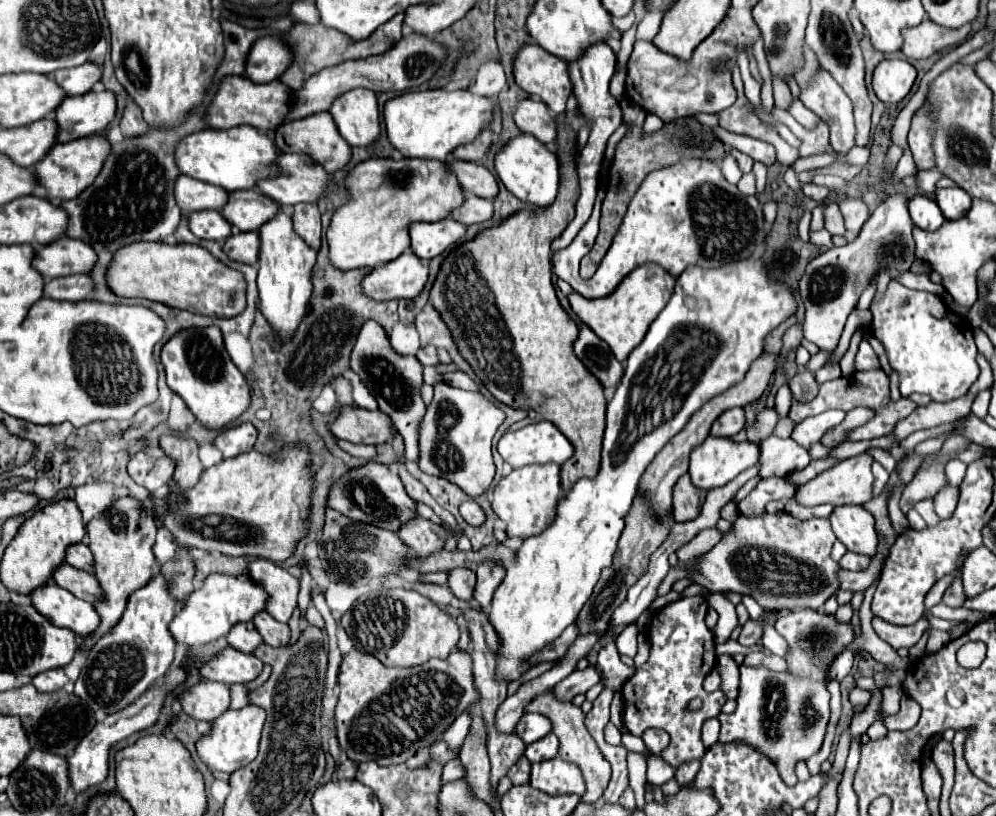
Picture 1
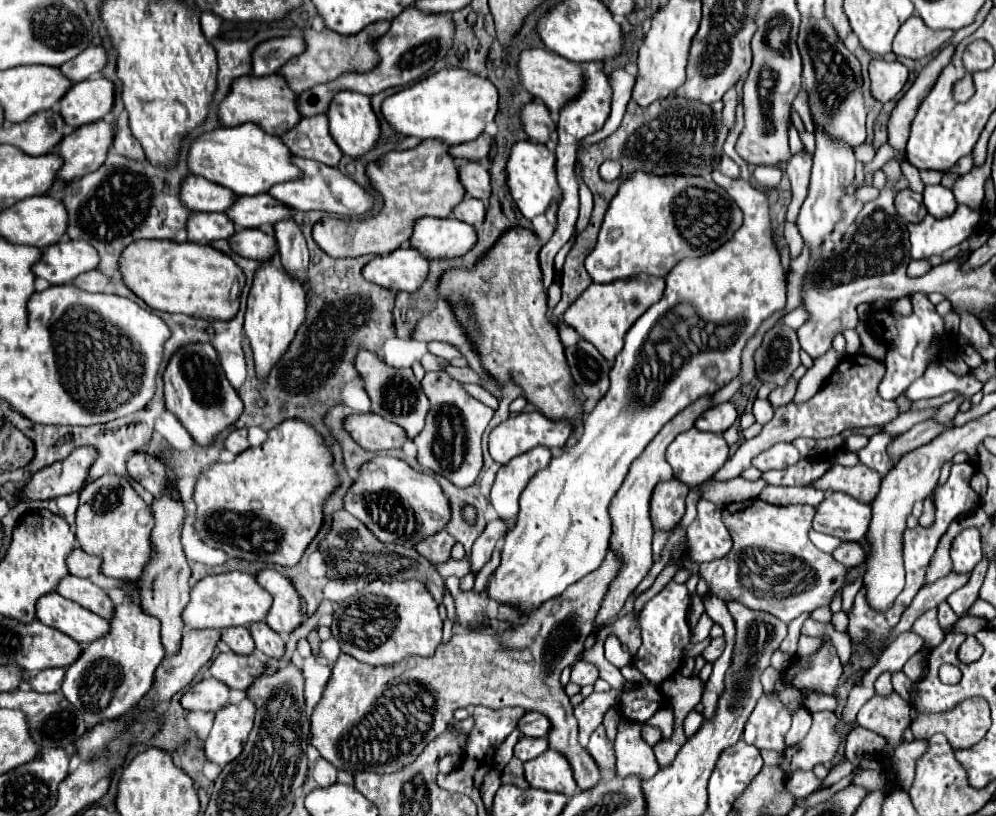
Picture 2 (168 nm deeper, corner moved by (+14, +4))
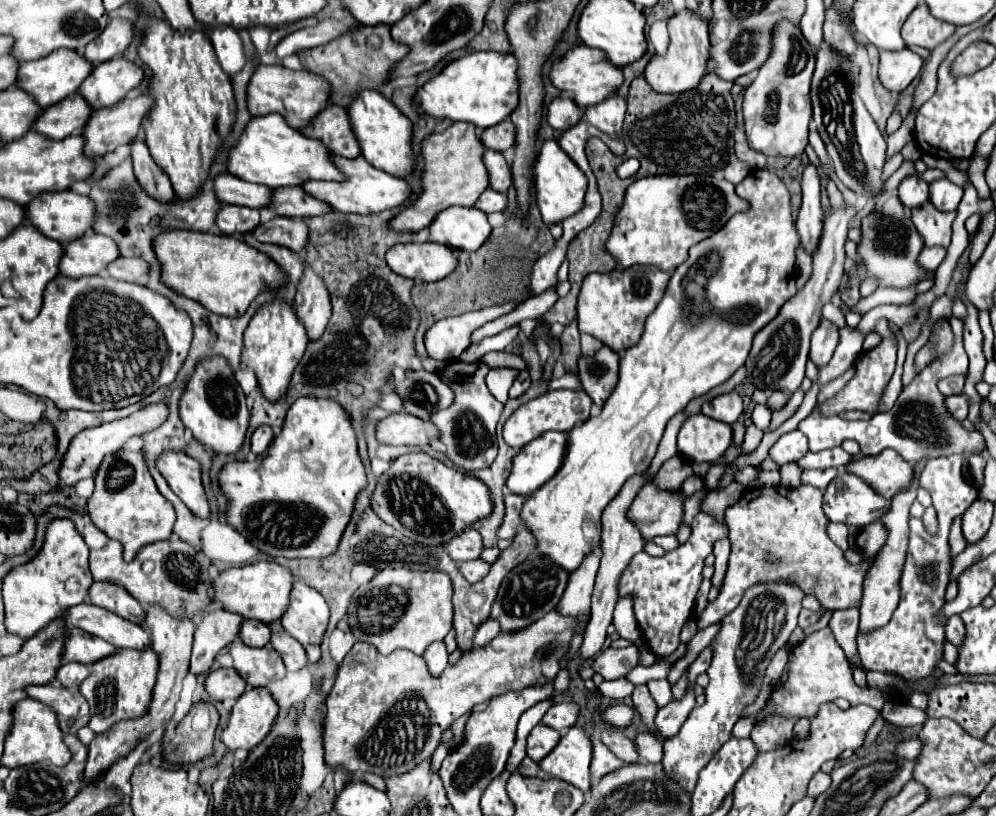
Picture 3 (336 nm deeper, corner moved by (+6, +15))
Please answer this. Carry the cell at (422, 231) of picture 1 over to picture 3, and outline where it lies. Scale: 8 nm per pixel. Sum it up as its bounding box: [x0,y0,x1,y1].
[430,206,490,250]

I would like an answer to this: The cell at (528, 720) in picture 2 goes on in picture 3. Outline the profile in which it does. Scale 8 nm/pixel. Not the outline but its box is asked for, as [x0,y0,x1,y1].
[542,702,580,732]

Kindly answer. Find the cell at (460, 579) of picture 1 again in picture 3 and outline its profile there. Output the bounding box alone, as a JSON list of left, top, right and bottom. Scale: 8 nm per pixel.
[458,560,490,584]

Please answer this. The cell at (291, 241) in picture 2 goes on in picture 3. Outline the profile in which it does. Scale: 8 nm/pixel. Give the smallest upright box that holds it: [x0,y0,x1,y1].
[294,266,330,340]

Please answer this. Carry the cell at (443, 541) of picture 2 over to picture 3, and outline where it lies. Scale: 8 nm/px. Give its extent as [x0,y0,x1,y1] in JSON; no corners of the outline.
[444,528,484,562]

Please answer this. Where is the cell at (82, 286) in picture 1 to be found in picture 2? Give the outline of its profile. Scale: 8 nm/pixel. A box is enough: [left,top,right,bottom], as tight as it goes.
[72,269,112,293]

